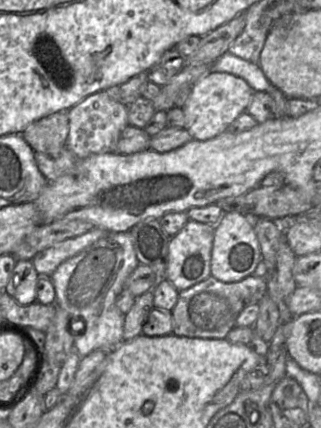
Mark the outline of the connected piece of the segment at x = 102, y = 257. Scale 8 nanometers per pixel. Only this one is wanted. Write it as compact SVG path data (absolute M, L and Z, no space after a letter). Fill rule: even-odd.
M129 232L107 233L107 235L79 254L65 260L51 276L54 285L56 306L66 311L70 318L81 318L84 330L74 334L74 350L83 358L94 350L111 351L123 342L124 315L116 306L116 299L124 289L129 275L139 265Z

